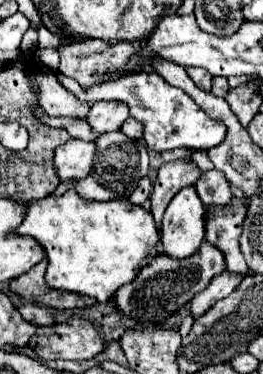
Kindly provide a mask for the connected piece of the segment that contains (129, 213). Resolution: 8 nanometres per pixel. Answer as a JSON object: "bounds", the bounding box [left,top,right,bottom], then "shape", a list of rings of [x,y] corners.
{"bounds":[16,189,160,303],"shape":[[[68,189],[62,197],[50,195],[38,201],[30,201],[26,217],[16,231],[20,235],[30,235],[38,239],[38,243],[44,247],[48,257],[46,283],[50,287],[88,295],[98,299],[100,303],[110,301],[114,297],[114,291],[118,291],[118,287],[130,283],[130,279],[136,279],[140,267],[144,267],[150,259],[154,259],[154,255],[158,255],[158,243],[160,243],[160,231],[154,223],[154,217],[144,207],[132,205],[126,199],[112,199],[102,203],[86,201],[74,189]]]}

